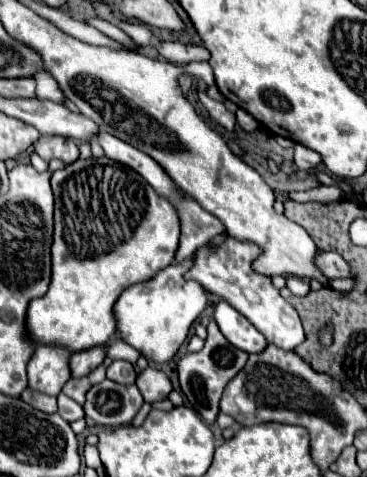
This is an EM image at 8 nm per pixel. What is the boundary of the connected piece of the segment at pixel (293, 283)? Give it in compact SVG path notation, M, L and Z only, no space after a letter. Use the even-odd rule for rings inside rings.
M287 276L287 288L297 294L297 296L305 296L311 288L309 288L309 282L307 280L301 280L297 276Z

